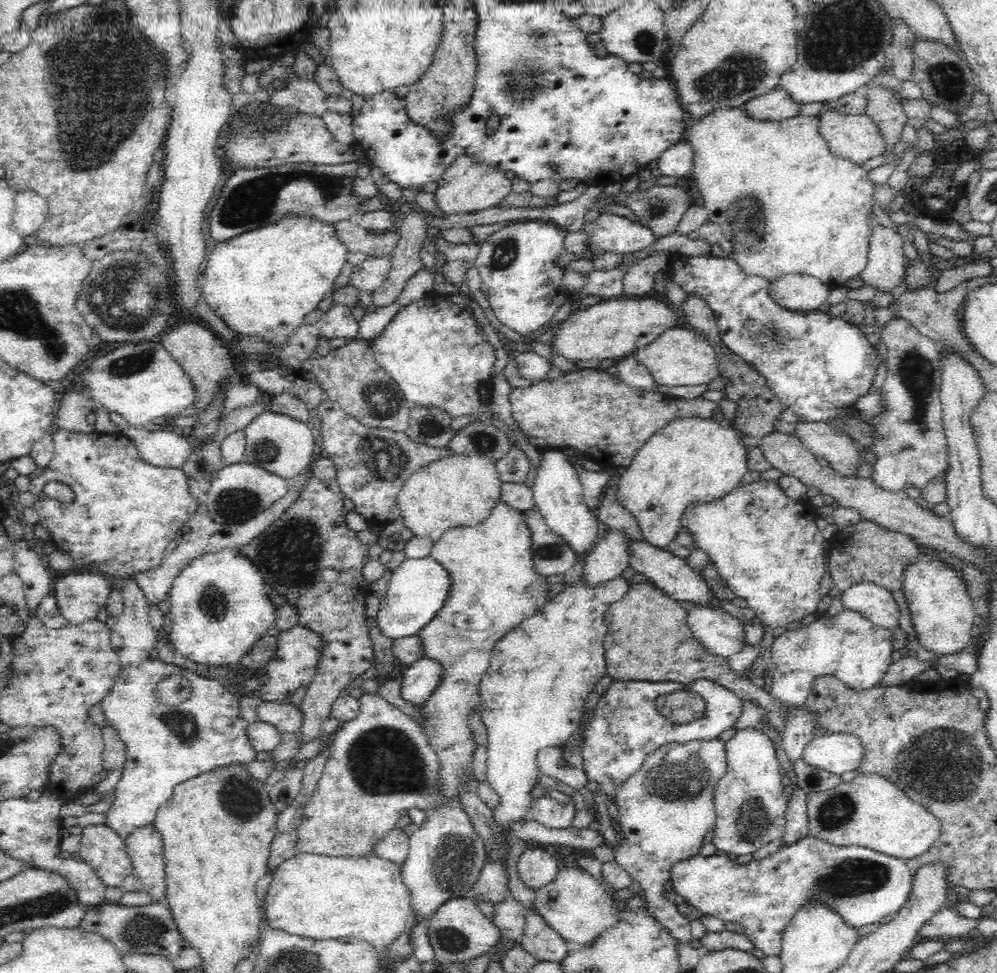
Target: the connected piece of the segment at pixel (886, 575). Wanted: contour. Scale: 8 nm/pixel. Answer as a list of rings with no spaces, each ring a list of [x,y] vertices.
[[[863,519],[854,526],[839,529],[837,533],[828,540],[827,551],[831,554],[828,559],[828,572],[834,583],[830,596],[837,597],[845,590],[861,583],[873,583],[889,590],[898,604],[900,618],[898,627],[904,630],[908,636],[908,642],[918,642],[918,635],[914,631],[911,613],[905,592],[902,587],[902,570],[912,564],[923,549],[915,543],[915,540],[906,534],[891,531],[880,527],[874,522]]]

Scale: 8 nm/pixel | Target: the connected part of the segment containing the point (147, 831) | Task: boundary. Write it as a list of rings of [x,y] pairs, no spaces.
[[[153,825],[134,830],[124,840],[131,863],[133,864],[133,875],[141,882],[143,890],[146,891],[154,901],[165,900],[166,896],[166,873],[163,861],[162,839]]]

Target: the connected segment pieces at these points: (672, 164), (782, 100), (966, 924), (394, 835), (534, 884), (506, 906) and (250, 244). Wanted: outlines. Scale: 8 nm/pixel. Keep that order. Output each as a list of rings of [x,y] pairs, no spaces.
[[[680,141],[660,155],[657,160],[661,176],[682,178],[693,167],[693,148],[684,141]]]
[[[778,87],[763,96],[752,98],[743,108],[755,120],[788,122],[798,116],[800,107],[784,88]]]
[[[951,906],[941,908],[919,931],[924,939],[949,940],[958,938],[978,927],[981,918],[970,920],[960,916]]]
[[[403,823],[390,827],[371,846],[371,854],[384,860],[398,863],[406,860],[409,849],[409,835],[404,833]]]
[[[546,848],[525,849],[517,861],[518,876],[526,888],[536,890],[558,872],[559,858]]]
[[[508,895],[493,904],[490,917],[502,936],[520,942],[525,925],[525,912],[526,908],[512,895]]]
[[[288,213],[276,222],[216,244],[206,256],[200,291],[209,307],[228,328],[238,334],[259,336],[271,344],[281,345],[294,334],[304,317],[317,308],[320,300],[332,292],[331,288],[349,253],[340,241],[334,224],[306,214]]]

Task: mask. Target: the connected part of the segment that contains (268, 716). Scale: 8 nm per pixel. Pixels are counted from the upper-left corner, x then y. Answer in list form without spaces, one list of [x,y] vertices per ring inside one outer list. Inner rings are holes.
[[[263,700],[262,704],[256,707],[256,712],[257,720],[270,722],[281,733],[298,733],[304,720],[301,707],[290,704],[289,700]]]

